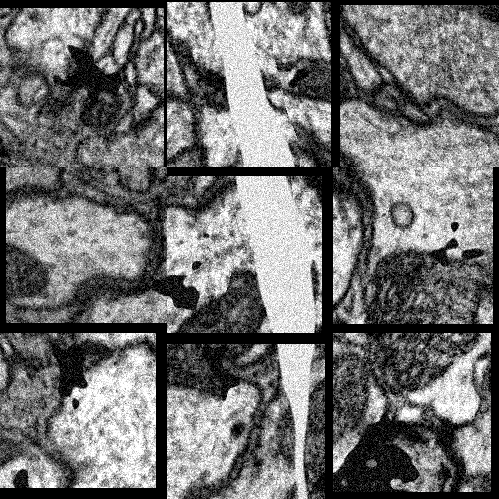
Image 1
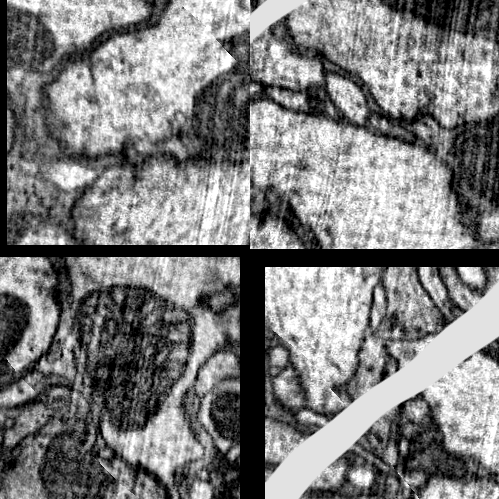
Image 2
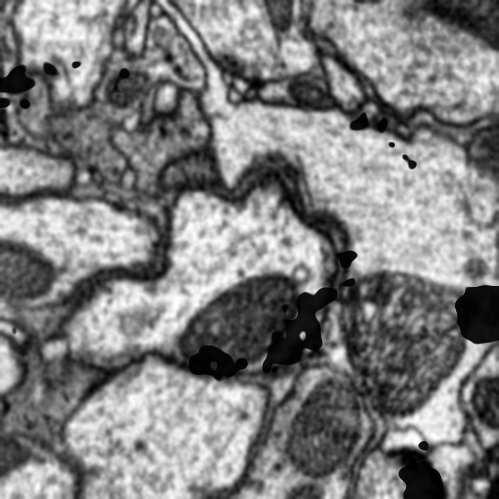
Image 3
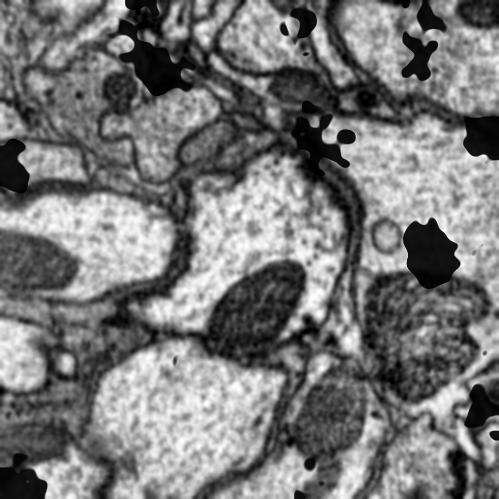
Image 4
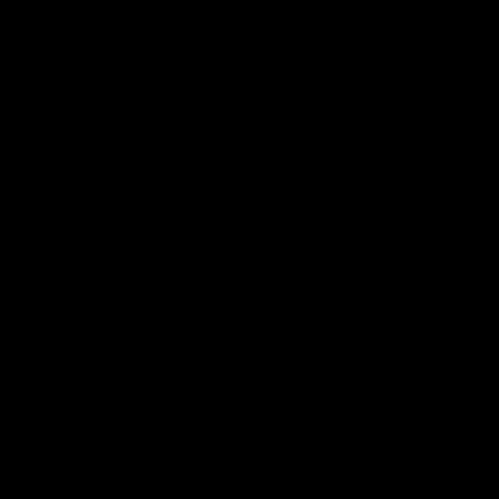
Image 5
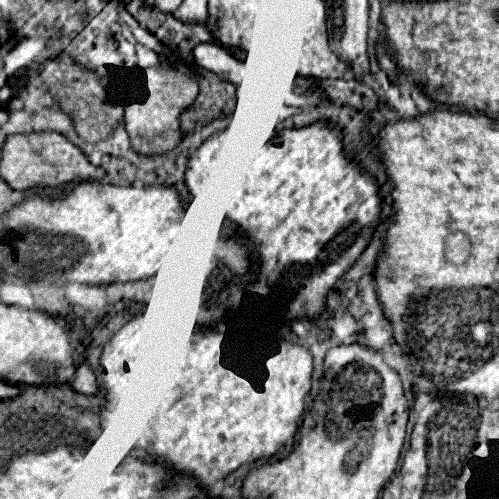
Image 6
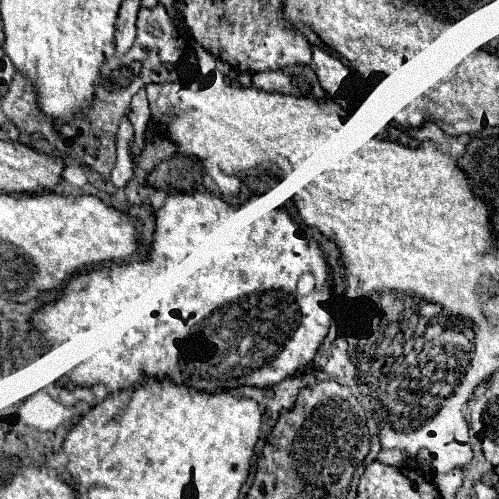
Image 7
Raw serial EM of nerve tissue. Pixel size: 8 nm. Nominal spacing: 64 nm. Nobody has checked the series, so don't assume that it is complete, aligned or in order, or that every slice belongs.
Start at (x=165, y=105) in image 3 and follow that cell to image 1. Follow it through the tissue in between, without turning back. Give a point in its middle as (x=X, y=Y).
(x=145, y=104)

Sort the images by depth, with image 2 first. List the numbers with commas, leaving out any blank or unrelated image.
2, 7, 3, 1, 4, 6

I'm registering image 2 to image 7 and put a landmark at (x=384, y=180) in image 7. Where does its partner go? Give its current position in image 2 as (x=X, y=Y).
(x=382, y=174)

